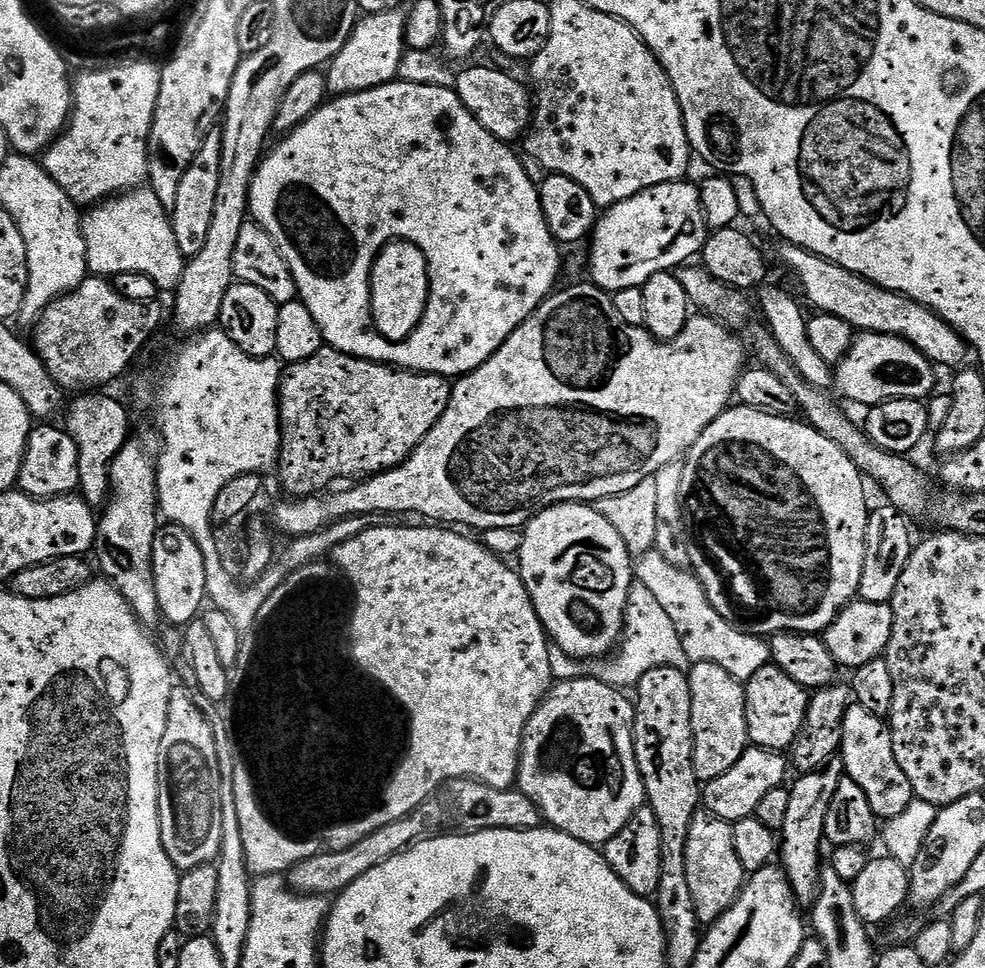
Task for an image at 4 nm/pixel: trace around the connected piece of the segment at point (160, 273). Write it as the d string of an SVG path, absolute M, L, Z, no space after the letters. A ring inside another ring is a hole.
M142 186L130 193L101 201L81 217L81 228L86 242L88 271L91 275L114 278L122 273L145 273L162 292L174 292L180 285L187 259L178 248L169 211L159 202L151 187Z

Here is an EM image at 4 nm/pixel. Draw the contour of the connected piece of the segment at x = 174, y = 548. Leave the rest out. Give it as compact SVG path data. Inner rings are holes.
M179 523L161 527L154 538L154 586L158 586L158 606L167 623L187 626L201 615L206 604L206 560L202 558L202 545L193 533Z

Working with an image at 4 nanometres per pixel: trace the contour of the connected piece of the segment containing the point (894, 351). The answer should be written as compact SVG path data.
M860 332L852 341L852 348L845 354L844 359L840 361L838 367L834 372L834 384L838 389L840 387L839 395L845 396L848 400L853 400L856 404L864 404L863 406L871 406L874 404L884 404L888 400L918 400L921 402L927 401L929 397L937 391L936 388L936 372L932 361L927 360L913 344L907 344L904 340L901 340L899 336L887 336L886 334L878 334L877 332Z

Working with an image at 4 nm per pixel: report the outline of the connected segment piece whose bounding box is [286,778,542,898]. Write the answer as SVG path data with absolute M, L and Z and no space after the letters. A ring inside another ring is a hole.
M450 780L440 785L428 799L422 801L416 809L386 826L382 830L374 830L374 834L366 834L362 842L358 842L349 848L338 848L335 850L322 850L317 856L311 856L308 860L303 860L297 868L287 873L286 880L295 891L306 896L329 897L331 894L339 894L346 886L353 884L366 870L374 870L374 866L382 866L390 857L397 856L406 848L411 848L418 840L423 840L430 836L441 834L463 834L466 832L484 832L490 830L534 830L541 827L542 817L538 806L526 798L526 794L520 791L519 787L495 788L489 784L484 784L480 780Z

